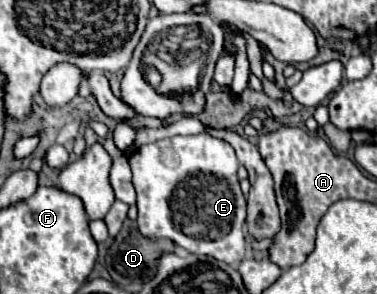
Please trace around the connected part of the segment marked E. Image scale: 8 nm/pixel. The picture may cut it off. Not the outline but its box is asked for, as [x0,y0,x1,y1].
[130,134,246,264]

